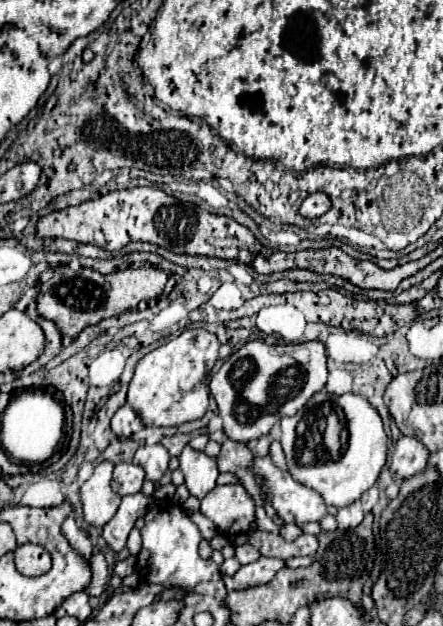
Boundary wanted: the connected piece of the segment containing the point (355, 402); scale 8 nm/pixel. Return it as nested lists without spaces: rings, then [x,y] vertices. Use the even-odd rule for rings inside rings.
[[[320,391],[296,415],[284,417],[280,425],[282,425],[280,443],[286,453],[288,471],[298,483],[318,491],[322,499],[326,501],[326,505],[346,507],[354,503],[356,499],[360,499],[362,493],[366,493],[376,483],[382,467],[386,465],[388,437],[384,433],[382,417],[378,409],[366,397],[362,399],[362,395],[356,395],[356,393],[330,395],[326,391]],[[322,401],[334,401],[336,405],[340,405],[348,421],[348,449],[340,451],[338,455],[332,455],[328,447],[324,445],[326,423],[316,419],[318,415],[316,409],[322,405]]]

